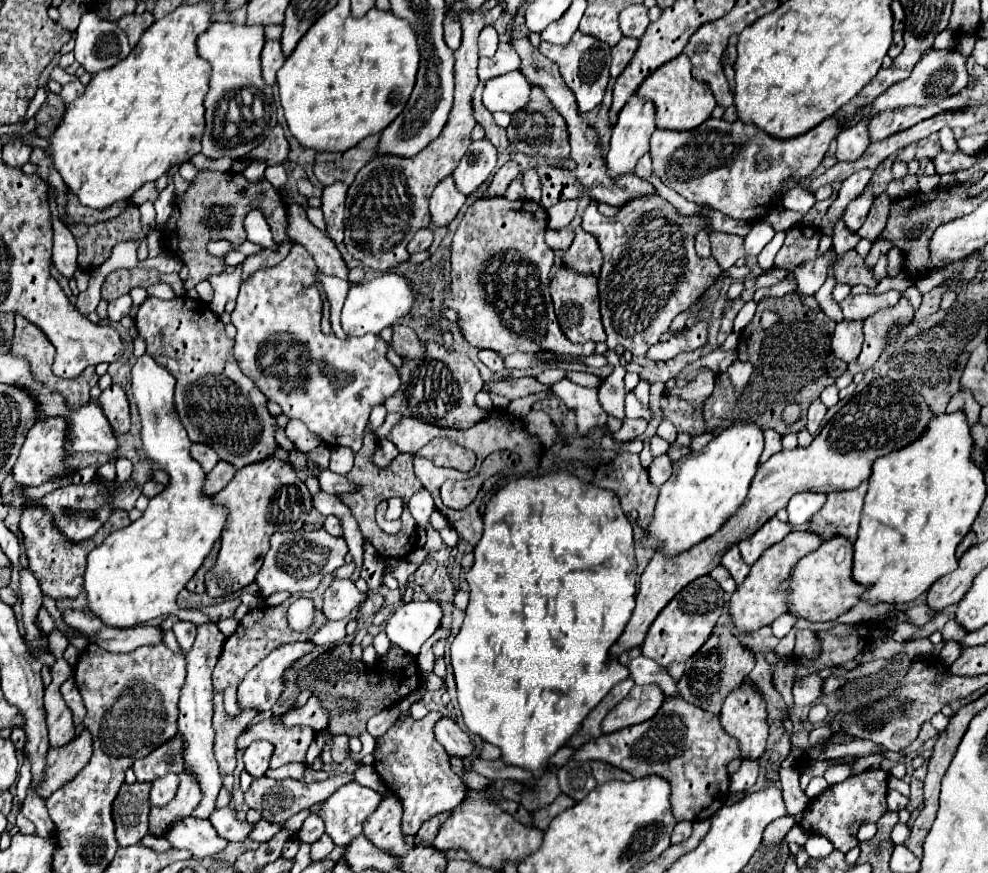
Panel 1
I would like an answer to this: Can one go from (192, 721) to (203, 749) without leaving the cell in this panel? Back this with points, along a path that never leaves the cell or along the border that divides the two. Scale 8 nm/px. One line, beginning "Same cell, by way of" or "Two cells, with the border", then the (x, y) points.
Same cell, by way of (197, 735)

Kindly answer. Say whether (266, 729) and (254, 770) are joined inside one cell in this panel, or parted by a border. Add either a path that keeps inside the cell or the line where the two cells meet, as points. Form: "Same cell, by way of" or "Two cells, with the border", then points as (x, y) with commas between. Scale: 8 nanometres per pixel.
Two cells, with the border (251, 741), (266, 740), (267, 742), (270, 742), (274, 746), (273, 755), (271, 756), (271, 759)

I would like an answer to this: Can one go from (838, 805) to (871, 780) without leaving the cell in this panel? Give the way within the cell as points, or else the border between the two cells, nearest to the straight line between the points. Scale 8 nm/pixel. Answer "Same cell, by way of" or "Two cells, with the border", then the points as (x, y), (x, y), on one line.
Same cell, by way of (857, 782)

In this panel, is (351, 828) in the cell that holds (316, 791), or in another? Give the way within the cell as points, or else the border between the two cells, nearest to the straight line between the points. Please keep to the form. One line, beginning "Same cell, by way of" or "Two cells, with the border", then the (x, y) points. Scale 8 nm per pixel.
Two cells, with the border (323, 803), (343, 784), (352, 782), (354, 779)

